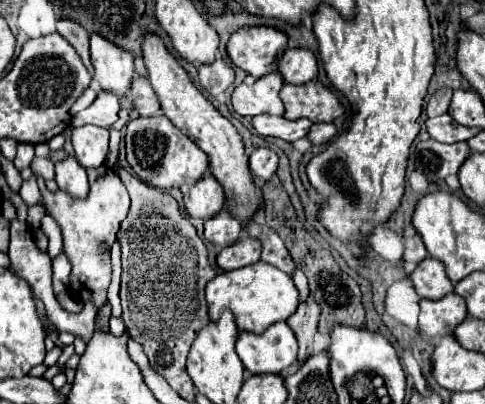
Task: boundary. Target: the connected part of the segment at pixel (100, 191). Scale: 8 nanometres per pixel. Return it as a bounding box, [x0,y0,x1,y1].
[35,165,130,311]

